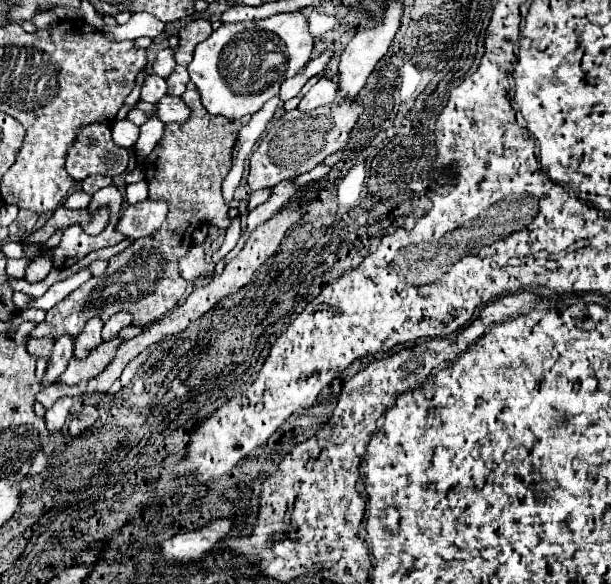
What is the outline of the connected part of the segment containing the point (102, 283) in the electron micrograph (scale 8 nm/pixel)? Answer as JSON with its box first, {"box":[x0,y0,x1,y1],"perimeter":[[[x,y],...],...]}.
{"box":[28,82,250,340],"perimeter":[[[188,82],[186,92],[180,96],[190,112],[190,118],[182,124],[166,124],[164,134],[156,148],[146,158],[146,180],[148,180],[150,200],[164,200],[170,204],[170,214],[154,234],[136,240],[130,248],[112,256],[108,260],[108,270],[102,276],[92,276],[86,284],[74,290],[64,302],[48,310],[44,322],[37,324],[28,338],[52,338],[70,336],[72,340],[84,330],[84,324],[98,316],[106,322],[112,314],[120,312],[122,300],[128,300],[128,310],[132,298],[140,296],[144,302],[152,302],[154,292],[150,288],[168,288],[168,310],[172,310],[184,296],[188,282],[178,272],[178,260],[192,246],[192,232],[209,220],[213,225],[226,230],[231,219],[228,206],[222,198],[222,180],[232,166],[232,148],[238,132],[248,124],[250,116],[228,120],[224,116],[212,116],[202,106],[194,82]]]}

